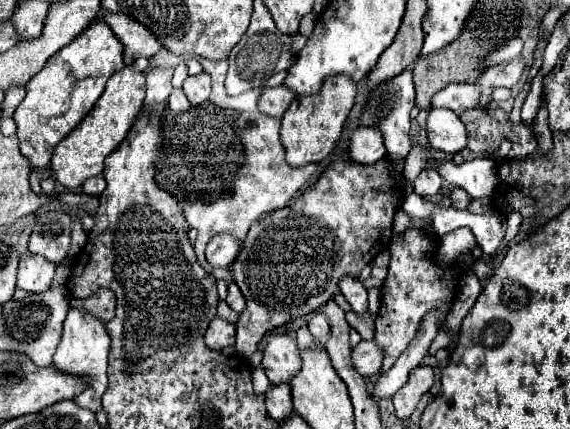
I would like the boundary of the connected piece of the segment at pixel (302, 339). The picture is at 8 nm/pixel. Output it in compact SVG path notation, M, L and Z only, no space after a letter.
M301 327L299 331L297 331L297 345L301 347L301 349L307 349L307 347L323 347L321 343L315 343L315 339L311 337L311 333L309 333L309 329L307 327Z

